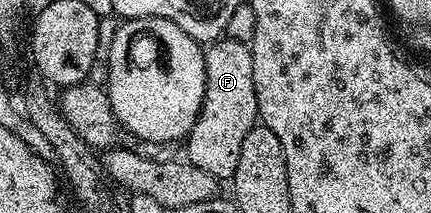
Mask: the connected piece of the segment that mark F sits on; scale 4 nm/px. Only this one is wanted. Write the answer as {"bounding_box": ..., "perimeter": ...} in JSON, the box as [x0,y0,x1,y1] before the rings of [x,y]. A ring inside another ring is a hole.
{"bounding_box":[185,36,259,180],"perimeter":[[[224,36],[206,47],[203,59],[205,96],[201,112],[185,139],[185,158],[197,168],[209,172],[209,176],[231,180],[237,172],[237,160],[241,160],[241,143],[256,126],[259,117],[257,92],[253,88],[251,47],[248,43]]]}

